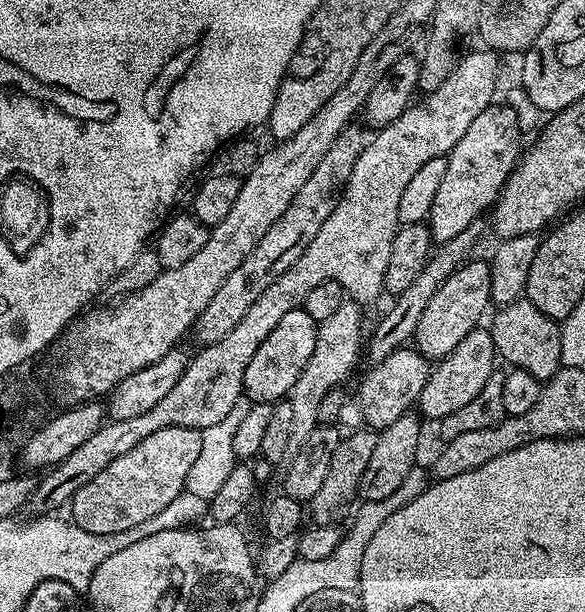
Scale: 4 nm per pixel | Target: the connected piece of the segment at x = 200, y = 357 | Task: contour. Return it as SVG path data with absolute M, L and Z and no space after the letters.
M480 50L462 54L457 68L451 77L447 77L447 81L443 81L443 85L439 85L439 89L428 92L422 103L414 102L402 115L395 117L395 121L372 136L356 161L331 216L327 217L299 260L259 295L255 304L247 309L242 320L226 337L209 347L200 348L199 353L190 358L179 381L154 409L130 420L109 419L102 423L99 430L91 433L90 439L83 441L83 445L71 453L71 457L67 457L59 466L46 470L37 479L37 488L28 502L30 508L37 510L34 512L53 513L56 507L64 503L66 506L73 495L87 485L87 481L103 473L111 461L123 457L123 453L133 449L144 438L151 437L152 433L173 427L201 430L227 417L231 406L242 398L243 376L256 350L267 339L268 333L279 325L280 318L298 310L304 304L307 293L316 285L335 281L344 288L352 302L363 307L383 295L391 245L400 226L399 202L408 182L427 161L448 156L459 137L467 133L471 121L475 121L475 117L479 117L479 113L483 113L483 109L494 102L499 55L496 51Z

